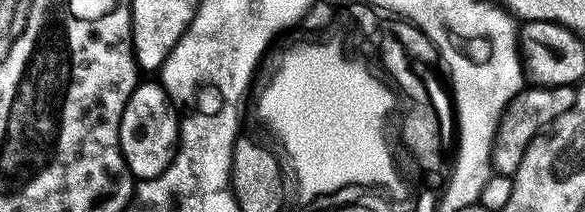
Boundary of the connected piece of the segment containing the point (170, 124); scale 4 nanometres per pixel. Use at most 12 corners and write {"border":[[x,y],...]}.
{"border":[[137,83],[120,153],[137,181],[177,159],[181,117],[163,83]]}

